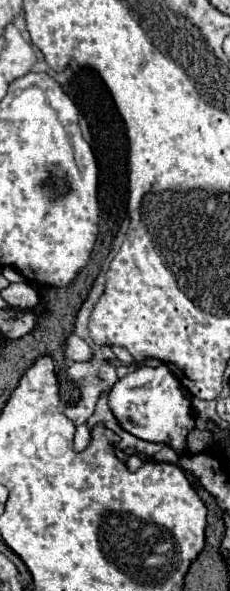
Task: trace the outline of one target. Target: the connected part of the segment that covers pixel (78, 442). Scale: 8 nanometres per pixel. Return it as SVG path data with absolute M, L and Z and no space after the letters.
M87 423L79 425L77 427L77 433L75 433L75 443L73 443L75 451L83 451L89 445L89 439L91 439L91 431L89 431Z

